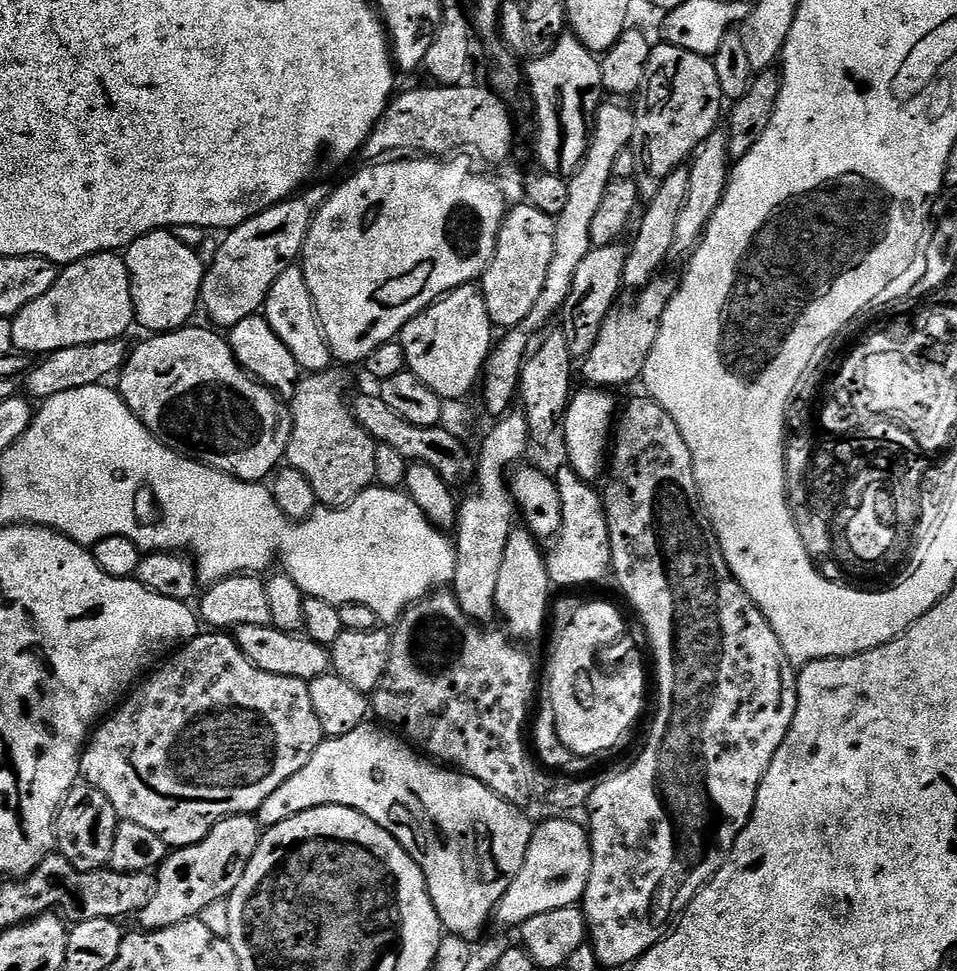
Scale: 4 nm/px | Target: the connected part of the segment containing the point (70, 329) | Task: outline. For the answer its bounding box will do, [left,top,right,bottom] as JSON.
[11,252,133,354]

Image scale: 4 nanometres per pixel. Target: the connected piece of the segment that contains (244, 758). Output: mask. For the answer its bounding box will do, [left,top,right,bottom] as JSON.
[80,630,325,850]

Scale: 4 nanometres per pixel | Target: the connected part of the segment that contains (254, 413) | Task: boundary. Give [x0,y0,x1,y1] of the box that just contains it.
[118,327,292,481]

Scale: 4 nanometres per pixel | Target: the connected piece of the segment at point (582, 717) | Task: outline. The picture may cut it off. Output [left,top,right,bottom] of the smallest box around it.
[546,600,646,758]

